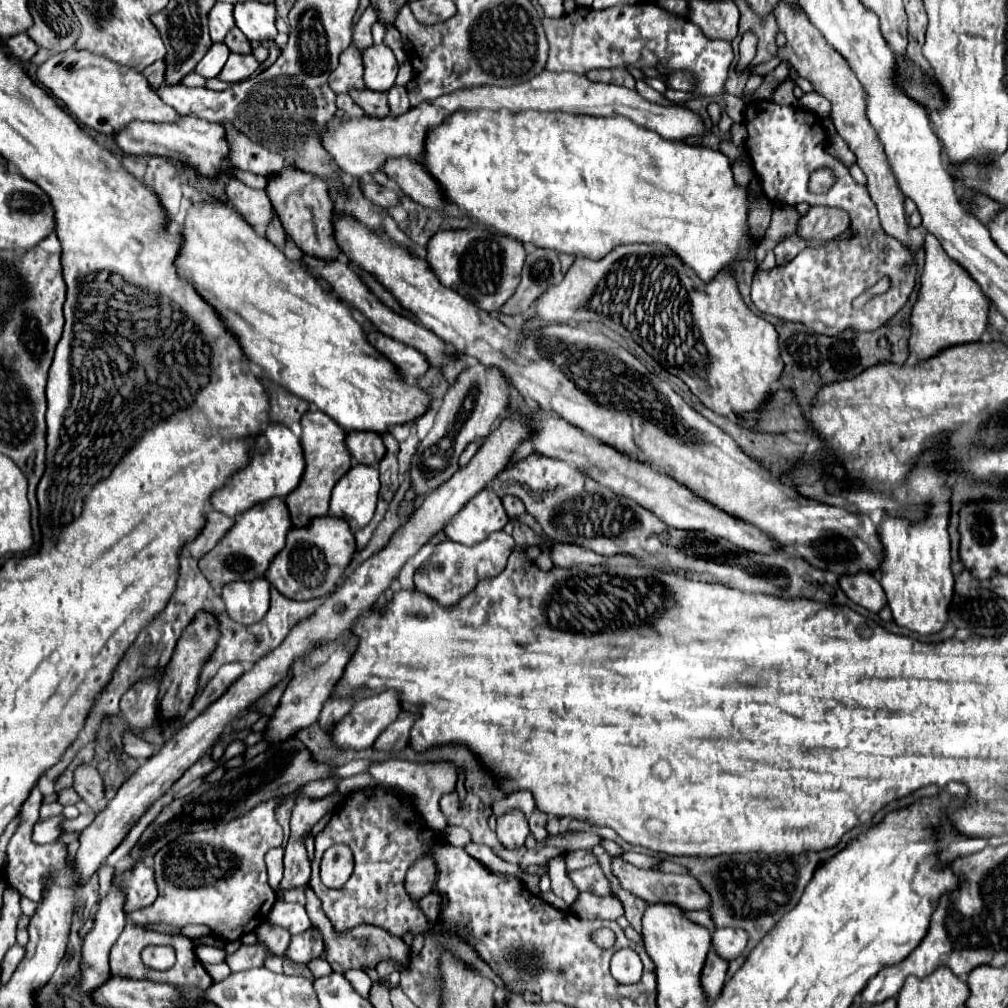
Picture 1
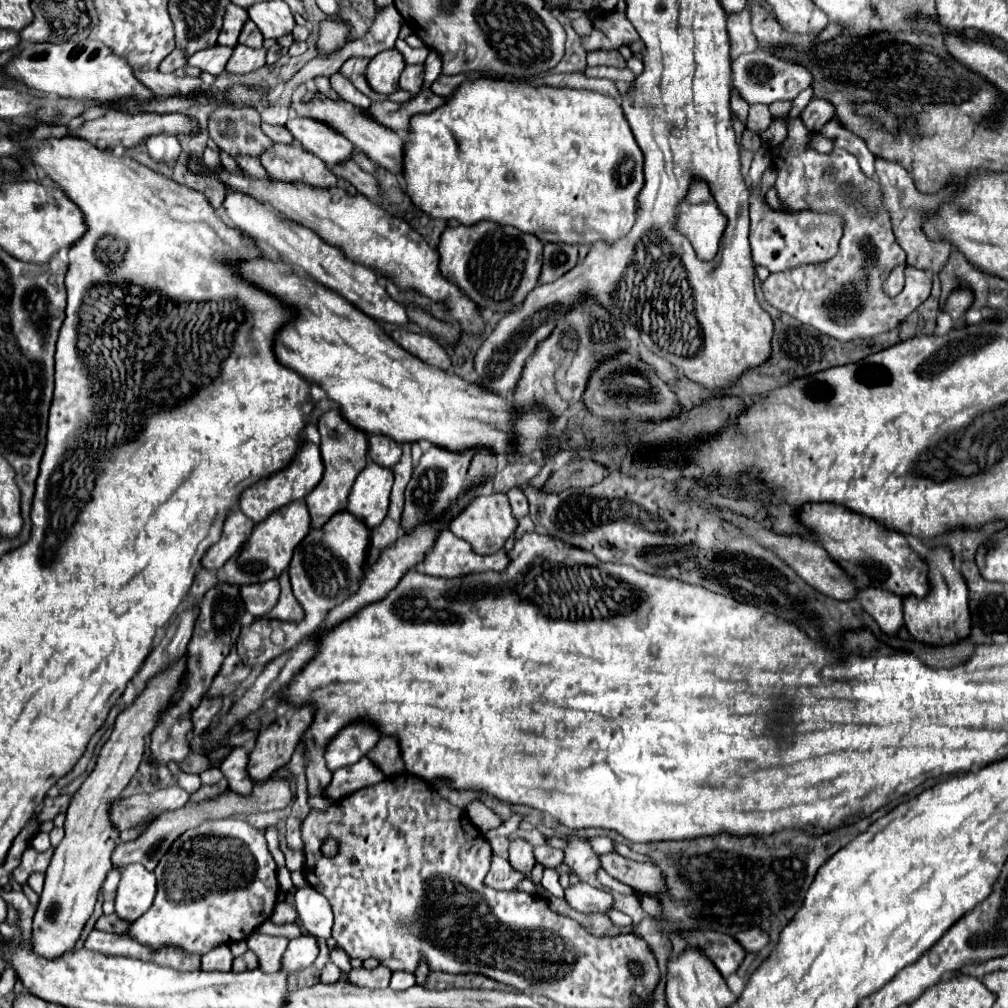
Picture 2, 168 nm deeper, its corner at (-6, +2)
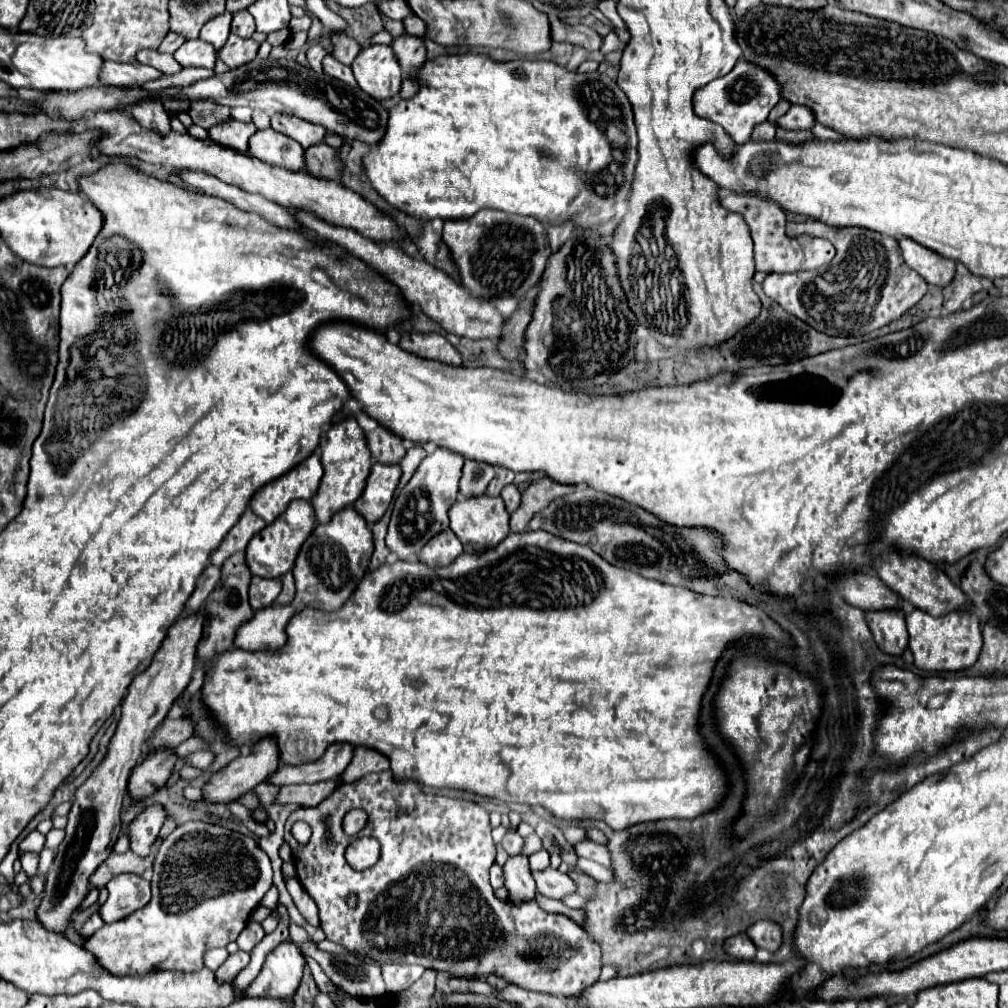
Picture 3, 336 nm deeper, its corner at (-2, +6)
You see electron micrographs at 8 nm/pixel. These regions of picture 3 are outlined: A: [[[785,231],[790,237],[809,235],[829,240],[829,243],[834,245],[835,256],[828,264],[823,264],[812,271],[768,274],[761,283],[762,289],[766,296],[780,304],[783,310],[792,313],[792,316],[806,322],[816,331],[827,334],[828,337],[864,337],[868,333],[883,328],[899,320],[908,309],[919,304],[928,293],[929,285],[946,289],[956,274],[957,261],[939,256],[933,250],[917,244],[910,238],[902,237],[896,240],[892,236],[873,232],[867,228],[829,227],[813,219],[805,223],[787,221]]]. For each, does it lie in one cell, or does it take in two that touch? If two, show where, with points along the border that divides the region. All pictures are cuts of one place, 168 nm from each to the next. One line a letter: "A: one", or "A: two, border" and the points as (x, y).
A: two, border (899, 240), (898, 247), (901, 252), (901, 258), (928, 285)

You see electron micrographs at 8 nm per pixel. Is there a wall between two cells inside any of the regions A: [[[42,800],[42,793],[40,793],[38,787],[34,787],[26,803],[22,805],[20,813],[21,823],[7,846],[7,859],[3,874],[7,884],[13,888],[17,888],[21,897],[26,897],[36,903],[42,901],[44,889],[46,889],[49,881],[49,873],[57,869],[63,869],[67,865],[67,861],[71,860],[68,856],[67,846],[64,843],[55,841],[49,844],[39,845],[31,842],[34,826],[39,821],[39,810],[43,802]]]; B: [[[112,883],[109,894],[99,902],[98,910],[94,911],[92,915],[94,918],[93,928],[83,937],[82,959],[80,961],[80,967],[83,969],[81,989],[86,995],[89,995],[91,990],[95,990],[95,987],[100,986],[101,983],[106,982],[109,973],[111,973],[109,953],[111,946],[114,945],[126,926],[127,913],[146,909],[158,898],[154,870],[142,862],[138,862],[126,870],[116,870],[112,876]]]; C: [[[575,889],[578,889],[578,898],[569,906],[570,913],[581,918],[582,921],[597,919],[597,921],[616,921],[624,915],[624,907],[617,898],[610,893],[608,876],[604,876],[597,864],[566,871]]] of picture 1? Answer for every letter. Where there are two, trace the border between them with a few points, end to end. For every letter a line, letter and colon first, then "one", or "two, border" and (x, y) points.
A: one
B: two, border (113, 885), (123, 896), (123, 910), (126, 913)
C: two, border (579, 892), (587, 890), (602, 895), (610, 895)

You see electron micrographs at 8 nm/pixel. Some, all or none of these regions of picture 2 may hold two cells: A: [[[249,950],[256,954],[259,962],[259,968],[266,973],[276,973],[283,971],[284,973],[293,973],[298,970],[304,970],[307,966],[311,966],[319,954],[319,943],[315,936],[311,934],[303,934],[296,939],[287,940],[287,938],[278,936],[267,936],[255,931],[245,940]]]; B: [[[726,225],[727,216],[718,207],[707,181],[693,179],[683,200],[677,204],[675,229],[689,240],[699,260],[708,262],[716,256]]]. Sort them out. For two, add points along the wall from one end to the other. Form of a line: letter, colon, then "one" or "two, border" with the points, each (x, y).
A: two, border (289, 941), (281, 958), (282, 970)
B: one

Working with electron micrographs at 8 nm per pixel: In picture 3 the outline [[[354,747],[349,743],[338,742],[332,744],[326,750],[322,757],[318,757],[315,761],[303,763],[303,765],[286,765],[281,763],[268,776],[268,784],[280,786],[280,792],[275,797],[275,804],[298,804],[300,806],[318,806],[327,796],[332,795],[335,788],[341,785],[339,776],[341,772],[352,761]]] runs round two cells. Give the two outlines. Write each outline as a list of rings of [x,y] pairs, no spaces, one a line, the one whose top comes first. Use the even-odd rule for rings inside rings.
[[[338,742],[332,744],[322,757],[303,765],[286,765],[281,763],[268,776],[268,784],[287,786],[295,784],[315,784],[333,780],[341,776],[341,772],[352,761],[354,747],[349,743]]]
[[[339,777],[315,784],[295,784],[281,786],[275,797],[275,804],[298,804],[300,806],[318,806],[327,796],[332,795],[341,782]]]

